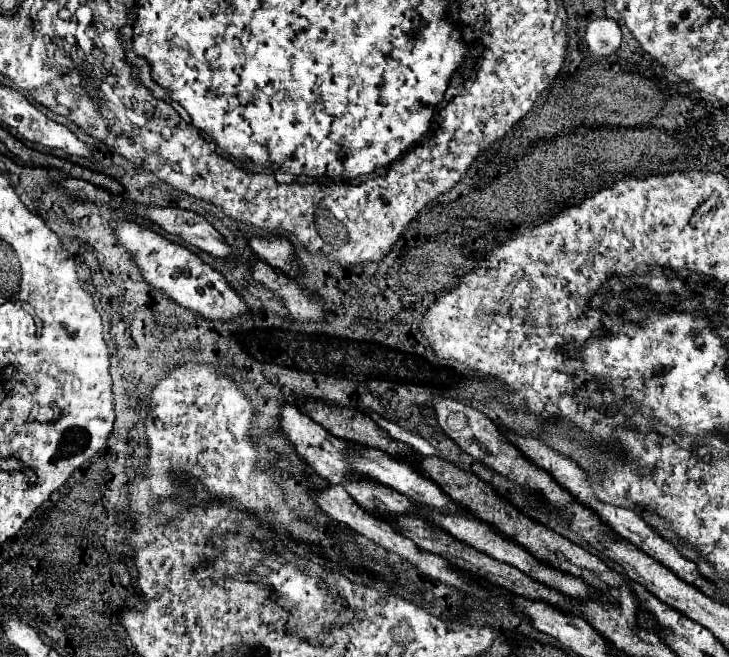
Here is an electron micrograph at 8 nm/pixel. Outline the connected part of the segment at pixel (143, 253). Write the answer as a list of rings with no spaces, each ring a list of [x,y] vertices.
[[[119,220],[117,228],[113,228],[113,234],[127,248],[127,252],[137,262],[137,266],[143,270],[143,278],[151,286],[165,290],[181,306],[201,314],[207,320],[223,320],[223,322],[233,316],[249,314],[245,302],[227,284],[227,280],[219,272],[215,272],[211,266],[201,262],[201,258],[195,256],[193,252],[189,252],[187,248],[173,244],[173,242],[165,240],[163,236],[159,236],[157,232],[153,232],[141,224],[129,222],[129,220],[125,220],[125,222]]]

